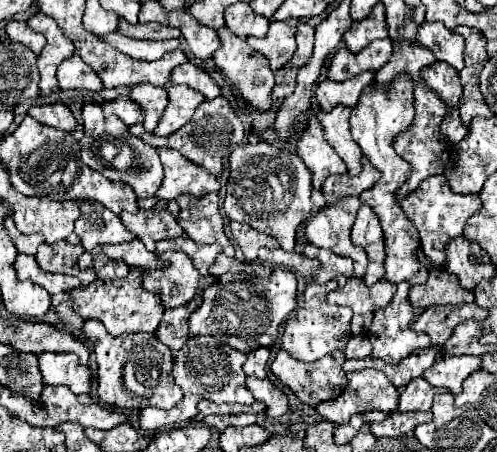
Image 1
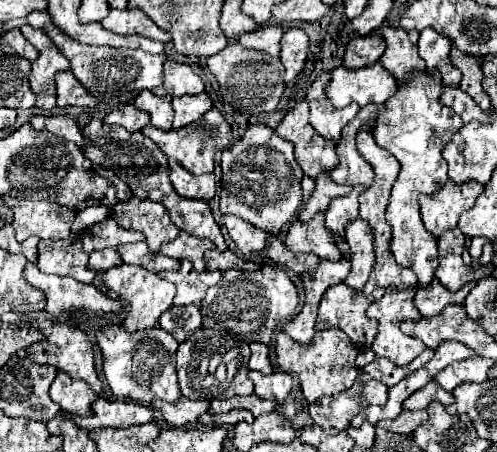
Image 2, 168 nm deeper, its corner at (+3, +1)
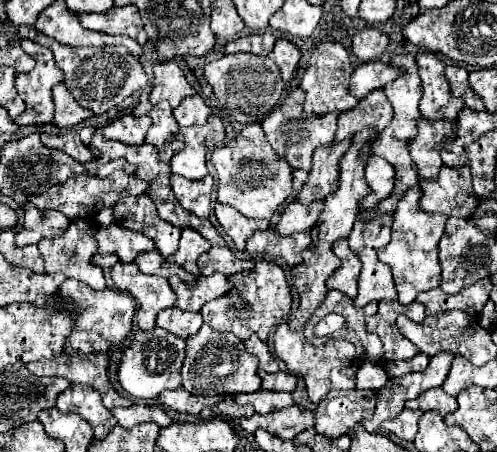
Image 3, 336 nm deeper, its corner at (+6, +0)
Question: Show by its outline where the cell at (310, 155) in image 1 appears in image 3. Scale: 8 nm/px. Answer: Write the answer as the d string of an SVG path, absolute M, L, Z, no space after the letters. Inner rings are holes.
M296 89L292 91L264 121L262 121L262 129L264 135L268 139L268 143L272 145L272 149L286 159L286 163L292 169L302 169L308 171L312 165L312 153L316 147L320 145L330 145L336 137L336 113L326 113L326 115L316 115L316 113L306 113L302 109L304 105L304 91Z

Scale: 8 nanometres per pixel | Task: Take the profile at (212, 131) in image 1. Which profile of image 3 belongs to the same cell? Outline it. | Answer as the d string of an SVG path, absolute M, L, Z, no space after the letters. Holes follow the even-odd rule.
M210 115L208 123L202 127L182 127L176 137L180 137L186 147L172 157L172 173L178 173L186 179L204 179L208 175L206 155L222 129L224 125L216 115Z

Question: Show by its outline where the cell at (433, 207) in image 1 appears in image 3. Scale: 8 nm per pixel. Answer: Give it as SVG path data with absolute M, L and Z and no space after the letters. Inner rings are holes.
M442 165L436 179L420 179L420 191L420 207L426 213L470 219L480 203L480 197L476 197L472 189L468 165L458 169Z

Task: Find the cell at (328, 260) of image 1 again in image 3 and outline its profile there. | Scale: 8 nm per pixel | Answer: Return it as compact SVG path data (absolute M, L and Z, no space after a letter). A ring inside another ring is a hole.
M294 201L280 211L280 221L276 225L276 231L280 235L309 231L314 221L318 221L320 213L322 213L322 201L310 205L300 205L298 201Z

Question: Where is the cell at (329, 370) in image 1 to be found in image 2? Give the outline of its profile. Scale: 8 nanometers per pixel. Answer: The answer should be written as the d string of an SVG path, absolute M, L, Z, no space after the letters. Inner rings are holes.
M339 328L319 332L319 336L315 336L315 344L309 346L295 344L291 338L285 336L285 332L279 332L275 344L277 366L299 380L299 386L307 402L315 402L321 396L335 396L343 388L349 388L355 382L355 376L359 374L355 366L357 352L357 346L351 344L351 340L347 340L347 336Z

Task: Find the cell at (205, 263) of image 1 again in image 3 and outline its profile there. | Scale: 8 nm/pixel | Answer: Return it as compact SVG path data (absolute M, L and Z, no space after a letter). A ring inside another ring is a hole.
M184 229L184 231L182 231L182 239L180 239L180 249L178 249L174 255L170 255L168 261L182 265L188 273L192 273L192 275L198 277L200 271L198 271L196 261L198 261L198 257L200 257L202 253L206 253L208 249L210 249L210 241L206 241L206 239L204 239L200 233L196 233L194 229Z

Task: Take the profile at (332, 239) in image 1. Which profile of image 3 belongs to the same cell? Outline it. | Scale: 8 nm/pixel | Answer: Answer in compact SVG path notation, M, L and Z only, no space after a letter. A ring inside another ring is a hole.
M346 137L340 143L332 143L328 147L320 147L314 151L312 157L312 169L308 173L308 179L298 195L300 203L312 203L312 201L320 201L324 199L328 193L332 193L332 189L336 189L336 181L338 181L338 161L342 157L342 153L348 151L352 137Z

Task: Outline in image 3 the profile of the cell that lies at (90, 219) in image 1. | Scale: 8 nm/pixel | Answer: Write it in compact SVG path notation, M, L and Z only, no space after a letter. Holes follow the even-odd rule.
M116 223L100 227L96 231L96 241L98 241L98 253L104 255L114 253L122 263L132 263L140 253L148 253L152 251L152 247L156 247L152 239L136 231L128 231Z

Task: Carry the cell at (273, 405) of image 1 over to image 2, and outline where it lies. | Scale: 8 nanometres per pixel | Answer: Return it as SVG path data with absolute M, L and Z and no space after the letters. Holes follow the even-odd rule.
M249 372L249 378L255 384L255 396L273 400L277 404L281 404L287 398L291 390L291 382L293 382L293 378L287 376L285 372L273 372L267 376L259 372Z

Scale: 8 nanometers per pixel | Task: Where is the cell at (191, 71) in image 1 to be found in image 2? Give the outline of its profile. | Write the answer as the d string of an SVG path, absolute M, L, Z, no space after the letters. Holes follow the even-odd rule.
M167 60L165 64L165 76L163 84L153 90L159 96L183 96L183 94L201 94L205 92L205 86L201 78L191 70L189 64L181 62L171 62Z

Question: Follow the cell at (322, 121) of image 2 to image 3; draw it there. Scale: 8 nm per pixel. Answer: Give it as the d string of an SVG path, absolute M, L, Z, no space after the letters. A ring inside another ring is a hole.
M320 43L308 61L308 67L304 71L304 77L300 81L300 87L306 91L304 109L308 113L324 115L324 113L342 113L344 109L352 109L352 105L358 105L358 99L350 95L350 75L354 67L350 61L348 51L340 43Z

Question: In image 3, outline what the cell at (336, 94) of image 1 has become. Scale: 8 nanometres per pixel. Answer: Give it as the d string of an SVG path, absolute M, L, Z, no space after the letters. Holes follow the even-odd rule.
M368 61L354 69L352 81L350 81L350 93L358 99L366 97L366 93L372 93L374 89L384 87L388 81L394 81L400 77L402 71L392 67L384 61Z

